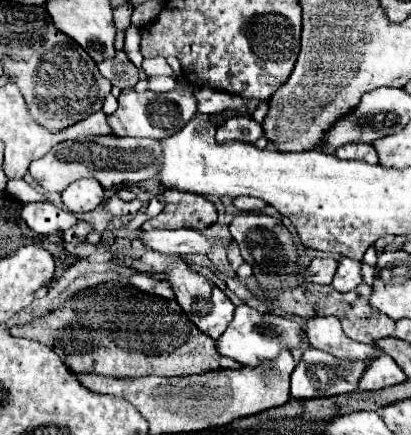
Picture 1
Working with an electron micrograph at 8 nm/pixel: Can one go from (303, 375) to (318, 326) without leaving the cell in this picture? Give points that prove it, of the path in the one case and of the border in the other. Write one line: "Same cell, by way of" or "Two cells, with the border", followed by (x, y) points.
Two cells, with the border (308, 346), (324, 351), (325, 353), (330, 353), (331, 355), (337, 357), (337, 359), (346, 359), (354, 362), (368, 362)

